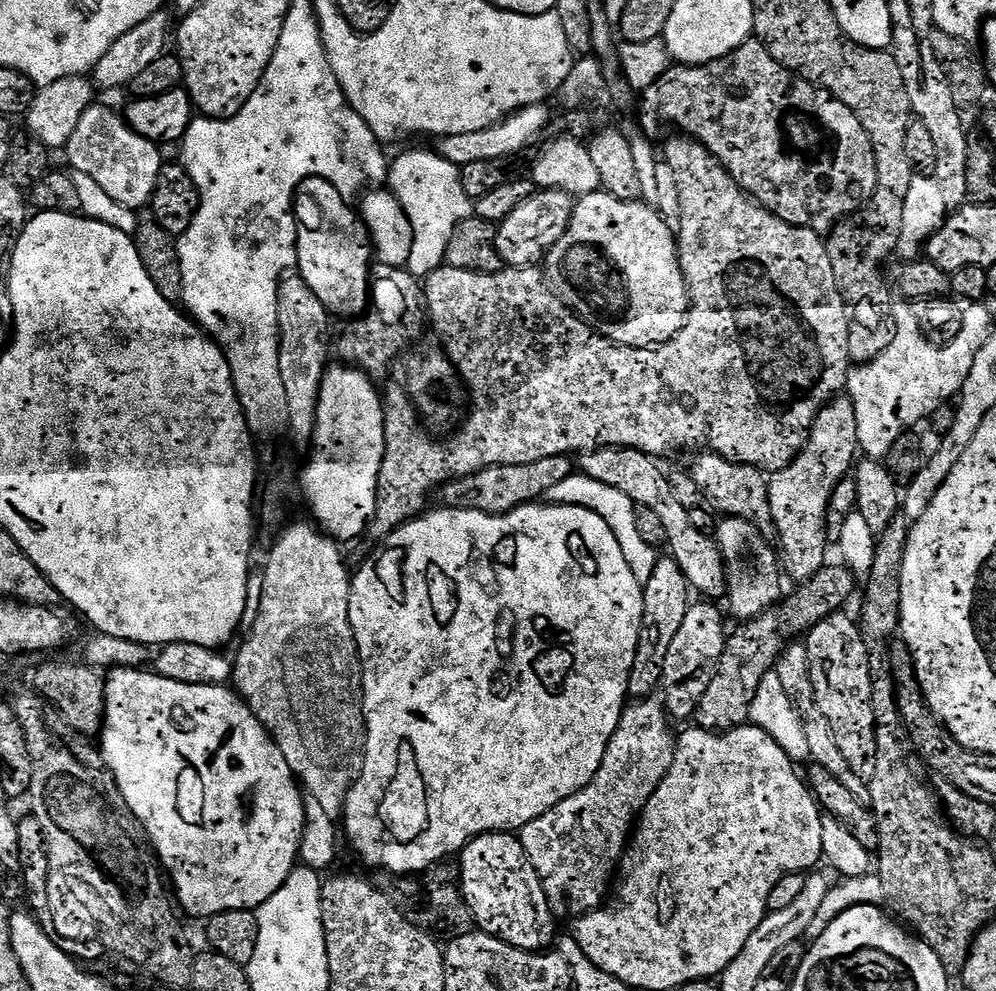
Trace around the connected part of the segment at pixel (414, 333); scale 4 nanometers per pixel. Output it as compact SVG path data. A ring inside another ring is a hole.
M377 263L370 275L370 307L359 318L353 319L344 328L340 341L335 341L334 352L341 356L343 363L355 366L373 378L379 378L420 335L426 332L426 301L421 281L411 276L407 267L395 268Z

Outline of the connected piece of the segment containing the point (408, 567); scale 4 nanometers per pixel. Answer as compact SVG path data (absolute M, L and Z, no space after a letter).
M523 504L521 508L515 508L505 516L491 516L485 512L479 512L473 508L450 508L440 506L437 512L425 511L423 514L411 519L407 524L389 534L379 545L380 548L360 569L355 569L352 576L352 589L350 590L350 626L354 630L356 645L360 651L360 661L364 671L364 717L366 718L366 730L368 741L364 747L364 765L360 771L360 777L352 783L348 791L348 797L344 803L344 815L342 817L342 832L348 835L348 844L368 864L373 864L376 870L383 870L393 874L419 874L438 864L455 857L466 845L475 838L487 832L515 833L525 828L534 818L546 814L558 802L562 802L571 796L577 796L598 774L602 766L602 758L606 754L606 746L618 726L620 716L625 710L626 701L629 699L628 679L630 670L634 666L634 654L638 650L638 638L642 630L642 618L644 617L644 586L634 578L630 570L630 562L626 562L626 554L622 554L622 546L618 546L618 538L614 538L614 530L606 526L606 522L598 514L594 514L588 508L574 506L573 504Z

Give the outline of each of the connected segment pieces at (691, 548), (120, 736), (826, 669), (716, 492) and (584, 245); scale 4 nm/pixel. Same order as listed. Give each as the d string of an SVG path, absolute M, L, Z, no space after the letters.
M595 448L592 452L583 453L578 460L578 468L583 475L602 482L602 486L614 486L614 490L622 490L622 494L629 496L633 504L650 506L650 510L658 513L658 519L666 530L667 551L678 562L678 566L682 566L682 574L686 574L689 589L693 593L701 592L704 598L723 597L726 592L726 573L720 548L713 537L697 530L694 522L690 522L689 508L674 498L668 472L656 464L659 464L657 457L647 456L633 448Z
M144 668L111 669L107 673L104 686L104 726L98 747L106 768L108 764L107 771L117 782L118 792L128 803L129 812L142 825L174 889L175 899L183 911L185 908L192 916L207 918L222 914L226 910L243 908L255 910L266 902L266 898L270 898L270 894L276 893L278 886L282 886L282 882L286 882L286 878L290 878L292 871L298 867L300 843L304 837L305 793L296 775L290 770L286 758L282 758L282 750L278 750L278 746L268 735L264 725L231 687L219 684L170 682L170 678L162 678L155 670Z
M841 610L822 618L818 626L806 633L806 643L810 654L810 678L814 682L814 698L818 698L818 706L826 722L834 729L834 739L838 742L838 750L846 757L850 770L858 774L858 778L868 781L874 778L874 769L878 762L878 742L874 730L874 702L872 701L872 671L870 658L866 654L866 642L860 633L859 623Z
M701 451L692 460L690 471L698 490L702 490L707 507L721 517L737 516L749 520L757 528L764 530L771 525L770 498L768 497L769 477L754 466L730 462L716 452Z
M606 191L591 192L589 196L581 196L575 201L570 226L562 238L553 248L548 249L546 257L546 276L550 281L555 293L580 317L587 320L600 335L608 340L613 340L615 344L625 344L631 348L655 348L657 344L665 344L667 340L672 340L678 330L682 330L684 318L688 315L690 307L690 295L688 296L688 284L684 272L680 269L680 250L678 247L678 236L673 225L665 220L651 203L640 200L619 200Z

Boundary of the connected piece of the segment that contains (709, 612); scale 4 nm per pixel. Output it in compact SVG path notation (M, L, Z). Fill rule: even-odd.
M689 603L686 618L666 653L666 666L662 666L660 688L664 709L676 722L691 721L695 717L698 702L702 702L702 694L706 694L710 682L714 682L714 674L718 670L718 662L724 649L726 631L724 632L724 620L720 617L719 610L712 605L715 603L700 603L704 604Z

